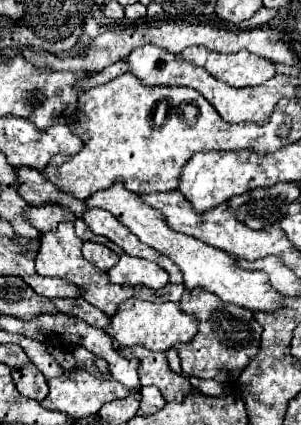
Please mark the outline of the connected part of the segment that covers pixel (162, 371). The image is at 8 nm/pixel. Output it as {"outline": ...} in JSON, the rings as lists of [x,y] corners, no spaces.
{"outline":[[[146,347],[118,349],[118,353],[128,359],[138,359],[140,385],[158,387],[166,401],[182,401],[194,389],[188,377],[182,377],[170,369],[166,353],[156,353]]]}

